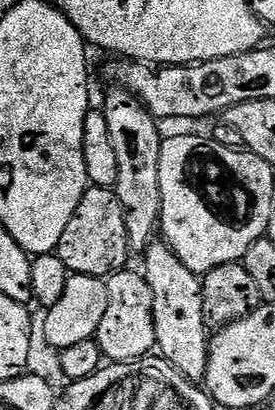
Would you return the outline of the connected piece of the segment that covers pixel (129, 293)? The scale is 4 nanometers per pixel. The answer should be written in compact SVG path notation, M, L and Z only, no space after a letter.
M131 271L117 272L107 280L109 306L105 306L105 318L101 318L101 326L94 334L104 357L117 364L144 359L150 353L147 351L156 347L153 290L149 290L149 282L144 278L142 271Z

